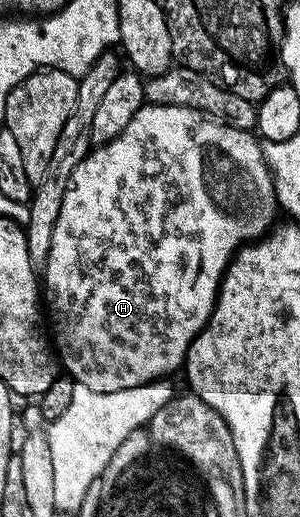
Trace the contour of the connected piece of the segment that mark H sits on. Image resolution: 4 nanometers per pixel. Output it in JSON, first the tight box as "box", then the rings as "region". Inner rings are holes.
{"box":[44,104,280,392],"region":[[[143,104],[140,112],[136,112],[136,116],[132,116],[132,120],[128,124],[128,128],[124,128],[124,132],[120,132],[120,136],[116,136],[110,142],[106,142],[103,146],[91,149],[84,160],[80,160],[80,164],[76,164],[76,168],[72,172],[72,180],[68,180],[68,188],[64,192],[64,204],[60,204],[60,216],[56,216],[56,228],[52,232],[52,248],[48,252],[48,260],[44,267],[44,286],[50,289],[50,310],[48,306],[48,318],[54,321],[54,334],[52,330],[52,342],[56,347],[57,357],[60,359],[60,366],[69,377],[73,378],[75,383],[84,388],[92,388],[92,392],[120,392],[124,388],[136,388],[145,382],[165,379],[166,374],[170,374],[174,369],[181,367],[186,360],[186,353],[192,344],[192,340],[196,337],[208,324],[208,320],[214,311],[214,305],[218,299],[218,287],[222,284],[222,276],[226,269],[230,266],[234,255],[242,249],[243,246],[263,237],[275,225],[274,217],[280,214],[278,204],[278,195],[276,193],[276,183],[272,173],[272,167],[267,159],[266,151],[263,143],[249,130],[241,130],[235,126],[228,126],[225,122],[220,122],[216,118],[211,118],[192,108],[184,108],[183,106],[156,106],[153,104]]]}

